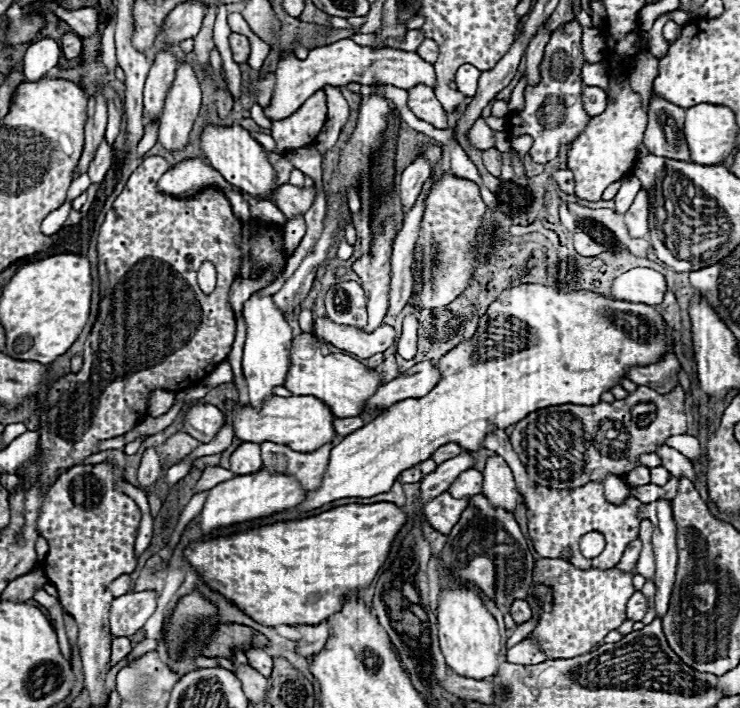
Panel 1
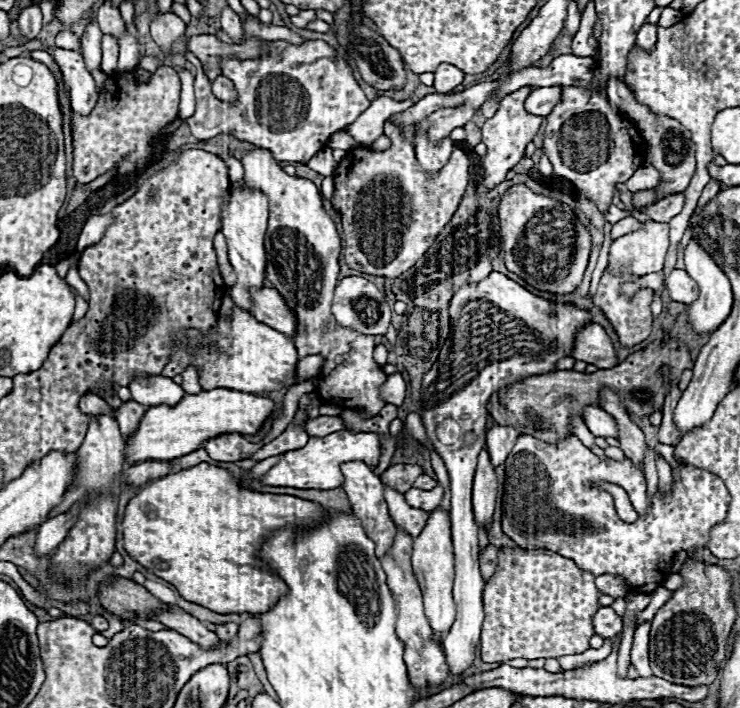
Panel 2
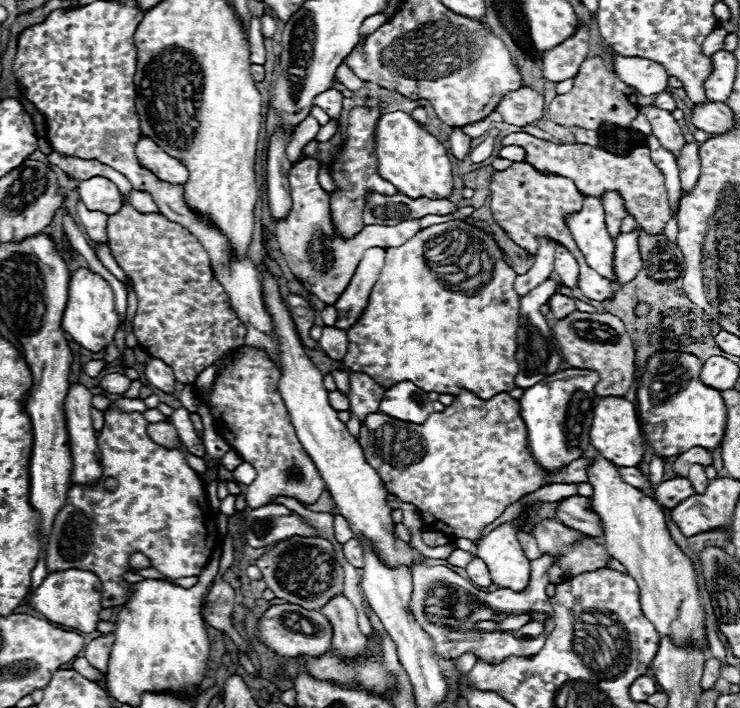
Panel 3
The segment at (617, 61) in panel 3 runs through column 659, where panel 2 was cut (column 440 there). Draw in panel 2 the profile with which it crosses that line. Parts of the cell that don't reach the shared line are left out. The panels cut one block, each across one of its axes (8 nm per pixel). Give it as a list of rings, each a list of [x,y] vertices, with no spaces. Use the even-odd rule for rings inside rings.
[[[440,64],[438,70],[434,72],[434,88],[438,94],[448,94],[452,92],[464,78],[464,72],[452,64]]]

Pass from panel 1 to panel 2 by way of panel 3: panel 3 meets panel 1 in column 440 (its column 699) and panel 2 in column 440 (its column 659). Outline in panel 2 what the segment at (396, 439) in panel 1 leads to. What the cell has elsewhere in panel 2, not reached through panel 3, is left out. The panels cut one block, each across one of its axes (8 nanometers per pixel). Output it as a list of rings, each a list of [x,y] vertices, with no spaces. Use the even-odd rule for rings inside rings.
[[[492,270],[488,278],[484,278],[478,284],[464,284],[460,286],[452,300],[448,302],[448,312],[452,320],[458,320],[460,310],[464,304],[472,300],[484,300],[496,306],[500,312],[504,312],[508,318],[524,322],[524,328],[532,334],[520,334],[520,350],[516,346],[512,350],[500,350],[498,360],[494,360],[494,366],[458,366],[458,360],[454,356],[442,358],[424,374],[422,380],[422,422],[428,434],[428,440],[432,442],[434,450],[442,456],[448,474],[450,474],[450,486],[452,486],[452,508],[450,508],[450,520],[452,520],[452,540],[454,540],[454,604],[456,604],[456,620],[444,638],[444,650],[446,650],[446,662],[450,666],[452,674],[462,674],[472,660],[476,658],[476,646],[480,642],[480,628],[484,620],[482,612],[482,588],[484,580],[480,576],[478,568],[478,524],[474,520],[472,512],[472,478],[476,470],[478,452],[482,450],[486,442],[486,420],[488,410],[486,402],[494,392],[500,388],[506,388],[508,384],[522,380],[530,374],[542,374],[556,370],[556,362],[560,358],[566,358],[574,344],[574,334],[580,326],[592,322],[590,312],[574,308],[570,304],[552,304],[548,300],[524,290],[504,274]]]

